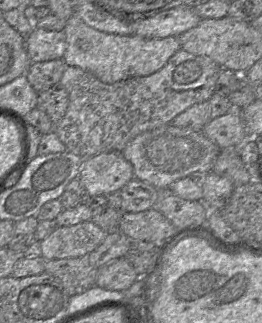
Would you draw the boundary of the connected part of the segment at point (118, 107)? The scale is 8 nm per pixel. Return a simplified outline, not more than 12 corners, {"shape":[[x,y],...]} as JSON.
{"shape":[[180,48],[104,83],[67,66],[54,131],[82,158],[121,151],[216,91],[222,67]]}

